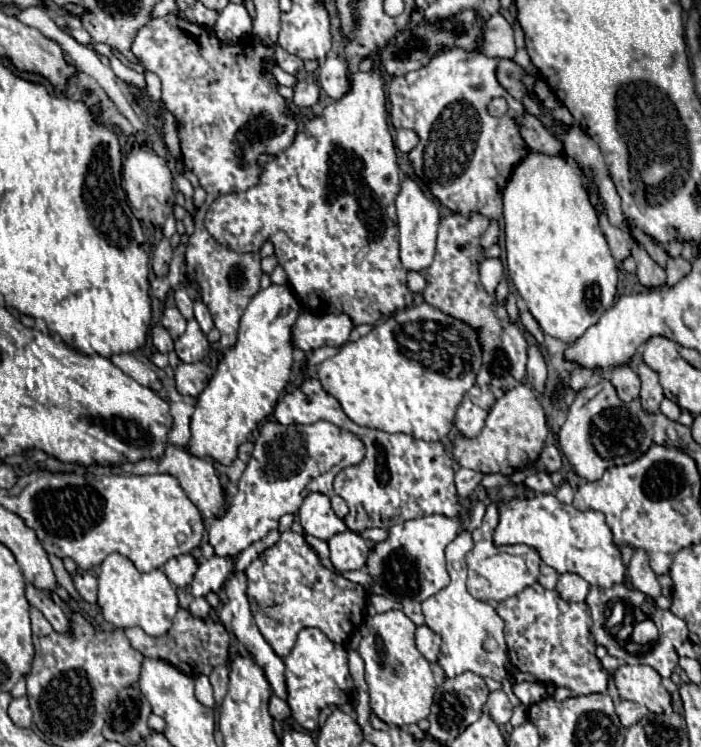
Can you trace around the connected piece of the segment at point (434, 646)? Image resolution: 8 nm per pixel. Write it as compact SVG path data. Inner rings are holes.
M418 626L416 630L416 646L422 652L422 656L428 662L436 662L438 654L440 654L440 636L436 632L432 632L428 626Z

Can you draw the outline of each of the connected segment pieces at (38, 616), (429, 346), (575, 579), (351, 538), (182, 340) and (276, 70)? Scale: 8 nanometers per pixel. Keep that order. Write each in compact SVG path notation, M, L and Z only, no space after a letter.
M30 608L30 618L32 618L32 632L34 632L34 636L48 636L52 632L52 626L48 624L48 620L44 620L40 610Z
M424 302L396 312L384 324L374 326L358 342L344 344L336 356L318 366L318 378L322 380L322 388L338 398L346 416L358 426L378 428L388 434L414 434L414 438L436 442L444 440L454 428L454 414L464 394L474 386L480 366L482 346L478 332Z
M560 574L558 586L556 586L560 596L564 600L568 600L568 602L582 602L582 600L586 600L588 588L590 588L590 584L578 574Z
M352 530L332 536L328 540L328 546L330 546L330 560L338 570L360 570L370 550L368 542Z
M196 320L188 322L186 332L174 344L176 344L176 354L182 362L198 362L208 352L208 340L202 334Z
M274 64L274 66L272 66L272 76L274 76L274 78L276 78L276 82L278 82L278 84L282 84L282 86L290 86L290 88L292 88L292 86L296 86L296 78L294 78L292 74L284 72L278 64Z

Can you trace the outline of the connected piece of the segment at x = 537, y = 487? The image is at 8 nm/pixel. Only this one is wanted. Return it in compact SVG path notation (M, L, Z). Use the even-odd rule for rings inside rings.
M536 472L527 477L524 485L532 489L535 493L551 493L555 486L547 472Z

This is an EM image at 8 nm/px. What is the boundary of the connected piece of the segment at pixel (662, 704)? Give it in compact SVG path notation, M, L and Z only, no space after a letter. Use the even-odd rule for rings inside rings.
M622 664L614 672L614 684L620 698L642 704L650 712L664 712L670 708L670 694L652 666Z

